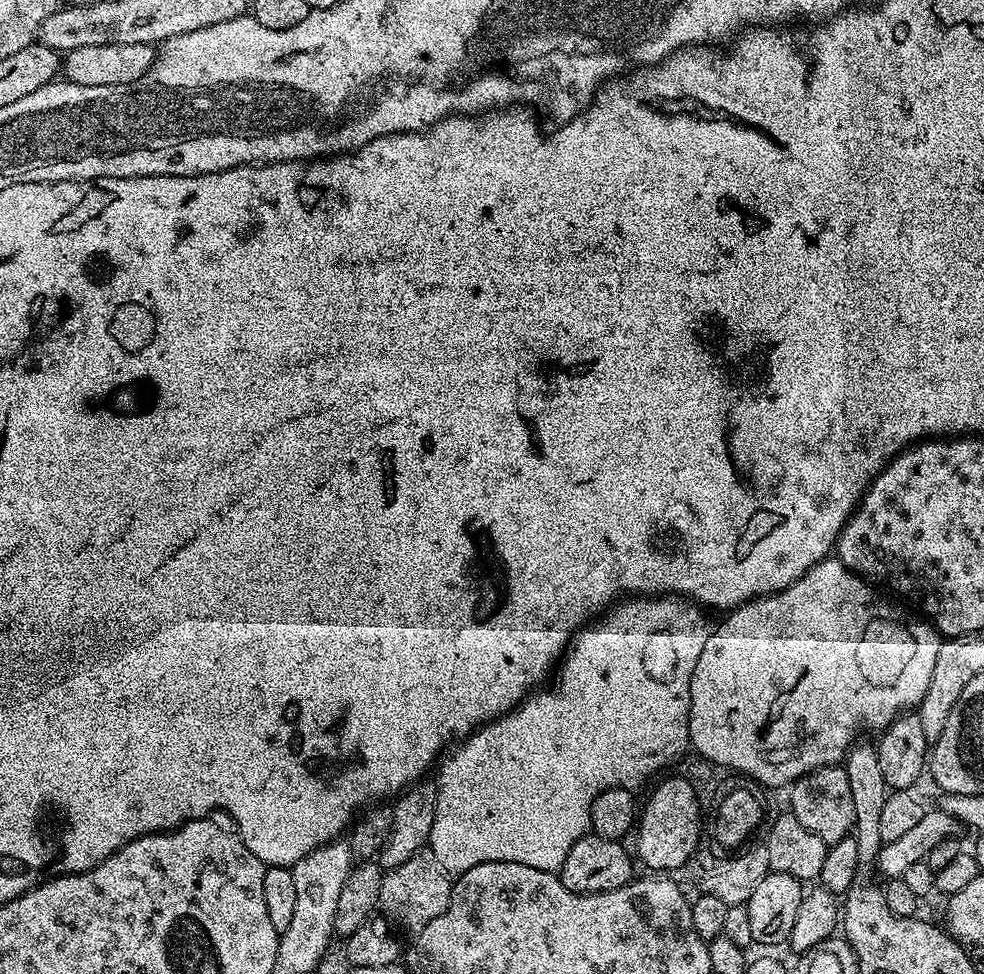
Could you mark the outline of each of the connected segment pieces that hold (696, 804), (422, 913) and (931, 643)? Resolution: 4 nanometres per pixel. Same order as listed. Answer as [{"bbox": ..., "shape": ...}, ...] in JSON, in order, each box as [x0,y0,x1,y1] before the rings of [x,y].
[{"bbox":[634,774,702,874],"shape":[[[676,774],[676,776],[672,776],[669,778],[669,780],[664,780],[661,782],[660,785],[657,786],[656,789],[653,790],[652,793],[648,796],[648,801],[643,801],[642,804],[642,811],[639,813],[638,816],[638,827],[635,829],[634,837],[636,836],[636,852],[635,855],[638,857],[640,855],[640,860],[642,863],[645,864],[648,868],[653,868],[653,873],[656,874],[668,874],[671,872],[668,872],[671,870],[671,868],[680,868],[683,866],[684,863],[687,862],[688,859],[691,858],[692,855],[696,852],[696,847],[700,844],[700,808],[702,808],[702,802],[699,800],[698,797],[694,794],[694,786],[690,786],[690,782],[686,782],[684,780],[683,775]]]},{"bbox":[379,850,453,934],"shape":[[[425,850],[402,862],[402,866],[389,868],[384,872],[379,907],[382,912],[384,908],[383,915],[389,921],[397,925],[400,923],[409,934],[415,934],[434,922],[434,918],[438,918],[442,910],[446,910],[453,883],[453,877],[444,869],[442,862],[438,862],[438,858],[434,858],[430,850]]]},{"bbox":[688,558,941,789],"shape":[[[829,558],[819,560],[811,570],[802,574],[802,578],[798,578],[798,582],[786,586],[781,592],[747,600],[745,604],[731,609],[725,615],[728,617],[717,628],[715,625],[709,631],[706,646],[702,646],[702,655],[698,658],[698,666],[694,666],[694,674],[690,678],[688,739],[691,747],[699,755],[705,756],[711,764],[717,764],[724,770],[733,768],[736,772],[753,776],[760,784],[783,789],[799,776],[805,776],[816,768],[839,765],[847,757],[848,749],[857,741],[856,734],[862,728],[883,730],[893,724],[897,716],[915,709],[926,694],[926,686],[930,686],[930,674],[934,674],[934,658],[938,658],[941,637],[936,629],[923,619],[908,620],[902,609],[895,608],[888,600],[883,600],[872,588],[875,587],[869,581],[849,570],[838,558]]]}]

